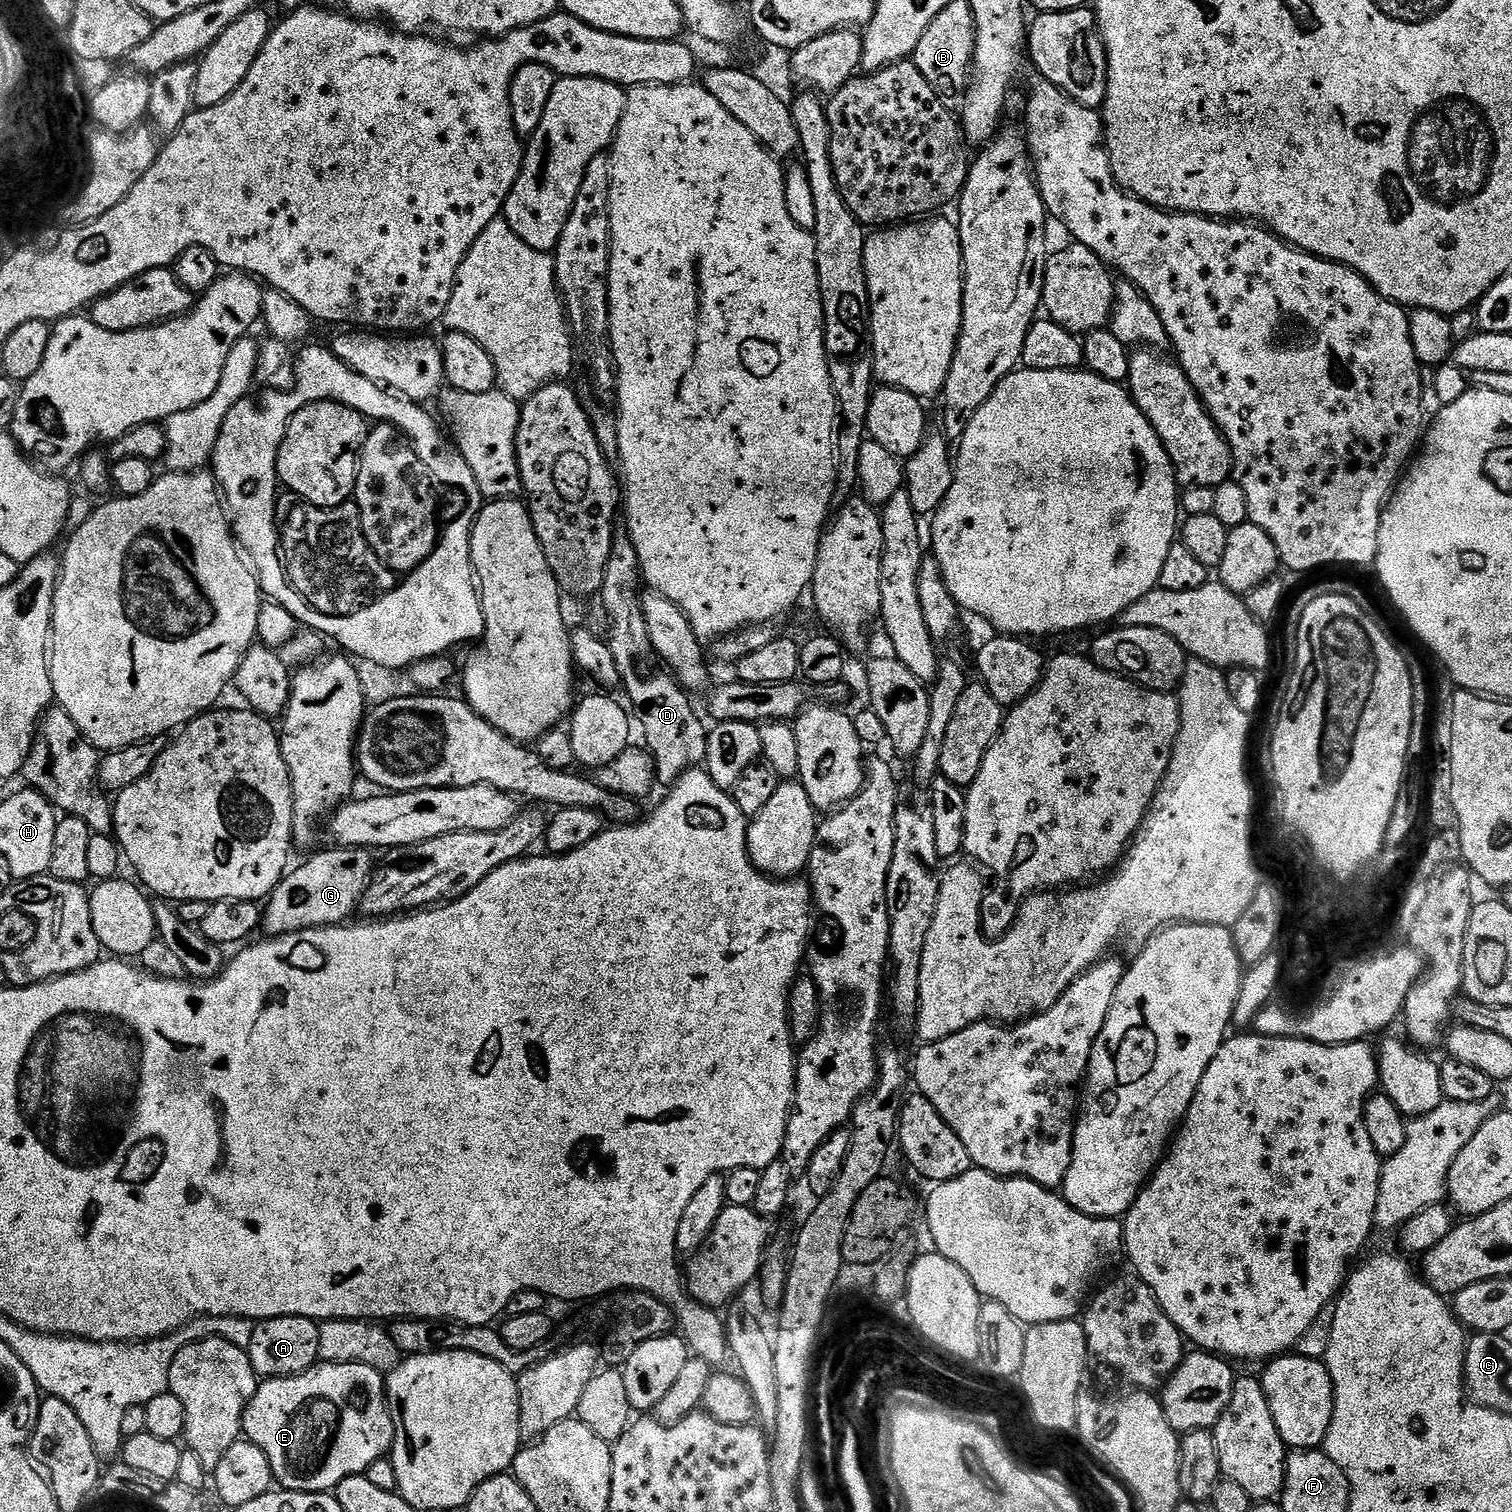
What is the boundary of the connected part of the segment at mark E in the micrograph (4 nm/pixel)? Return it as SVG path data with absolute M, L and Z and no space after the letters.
M323 1362L307 1368L305 1372L299 1372L297 1376L274 1376L265 1379L263 1382L257 1383L254 1398L250 1398L250 1402L244 1411L243 1435L250 1442L254 1442L254 1446L258 1446L258 1450L262 1450L262 1454L266 1454L267 1460L270 1461L272 1479L283 1491L331 1493L346 1478L365 1475L369 1471L368 1467L371 1464L378 1463L383 1456L385 1459L392 1451L392 1443L396 1437L396 1422L393 1420L392 1412L388 1408L388 1395L384 1393L385 1379L385 1373L374 1370L370 1366L362 1366L361 1364L325 1364Z

